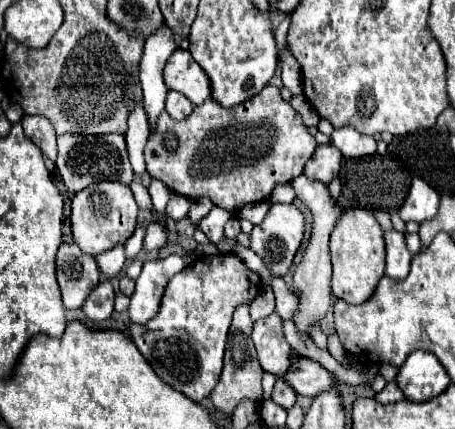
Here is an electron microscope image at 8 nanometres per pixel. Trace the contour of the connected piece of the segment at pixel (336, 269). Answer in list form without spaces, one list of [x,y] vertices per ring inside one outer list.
[[[346,209],[330,235],[332,293],[348,303],[364,303],[384,277],[384,231],[368,209]]]

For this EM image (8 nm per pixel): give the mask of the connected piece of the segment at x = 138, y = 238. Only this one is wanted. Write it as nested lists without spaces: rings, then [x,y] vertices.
[[[138,225],[138,229],[134,231],[134,235],[126,241],[124,251],[126,251],[126,259],[128,259],[128,261],[136,259],[136,255],[140,253],[140,249],[142,249],[142,239],[144,239],[144,231],[146,231],[146,227],[144,227],[144,225]]]

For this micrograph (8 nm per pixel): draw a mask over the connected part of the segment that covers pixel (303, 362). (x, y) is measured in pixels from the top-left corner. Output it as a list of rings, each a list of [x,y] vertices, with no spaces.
[[[300,359],[284,377],[290,381],[298,395],[310,397],[316,397],[318,393],[324,393],[334,385],[334,375],[312,359]]]

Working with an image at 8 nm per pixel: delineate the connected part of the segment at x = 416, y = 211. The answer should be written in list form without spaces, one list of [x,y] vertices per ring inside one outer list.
[[[414,179],[412,185],[410,185],[410,191],[404,199],[404,205],[398,209],[398,215],[404,223],[408,221],[416,221],[416,223],[422,223],[422,221],[428,221],[436,215],[438,211],[438,193],[422,179]]]

